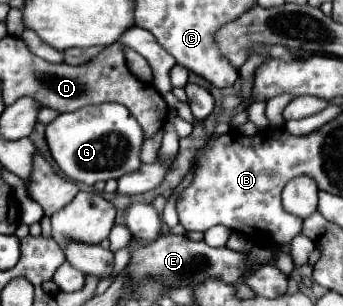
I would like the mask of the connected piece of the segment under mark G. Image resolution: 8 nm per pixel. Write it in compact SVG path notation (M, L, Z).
M119 103L87 105L73 113L63 113L47 125L45 137L61 173L87 185L119 179L139 169L141 145L145 139L141 125L135 121L131 111Z

